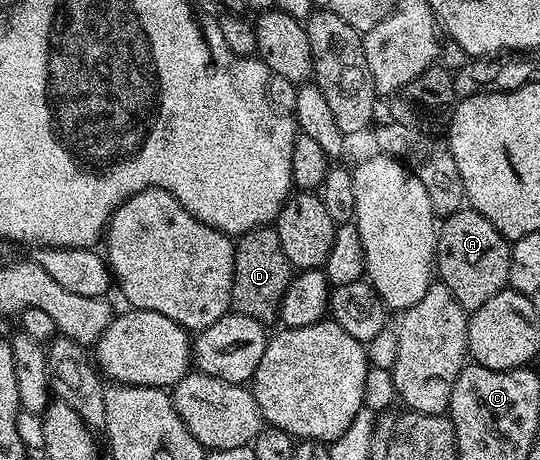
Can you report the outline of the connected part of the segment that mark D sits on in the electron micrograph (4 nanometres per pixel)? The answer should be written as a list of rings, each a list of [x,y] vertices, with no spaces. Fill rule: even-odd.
[[[273,225],[257,226],[255,230],[250,230],[247,234],[241,235],[233,243],[234,248],[234,279],[232,280],[232,296],[230,305],[235,311],[244,316],[252,316],[260,320],[263,324],[270,324],[278,318],[278,309],[282,307],[282,297],[288,288],[292,277],[292,267],[288,256],[280,248],[280,236]]]

